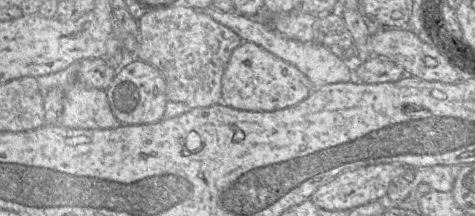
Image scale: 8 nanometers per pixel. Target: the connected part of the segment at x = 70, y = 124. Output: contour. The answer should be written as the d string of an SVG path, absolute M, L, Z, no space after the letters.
M72 64L65 70L36 77L43 96L53 87L58 87L63 90L64 105L60 117L60 124L63 127L73 129L109 129L122 125L110 108L106 90L84 86L77 78L77 71L78 64Z

